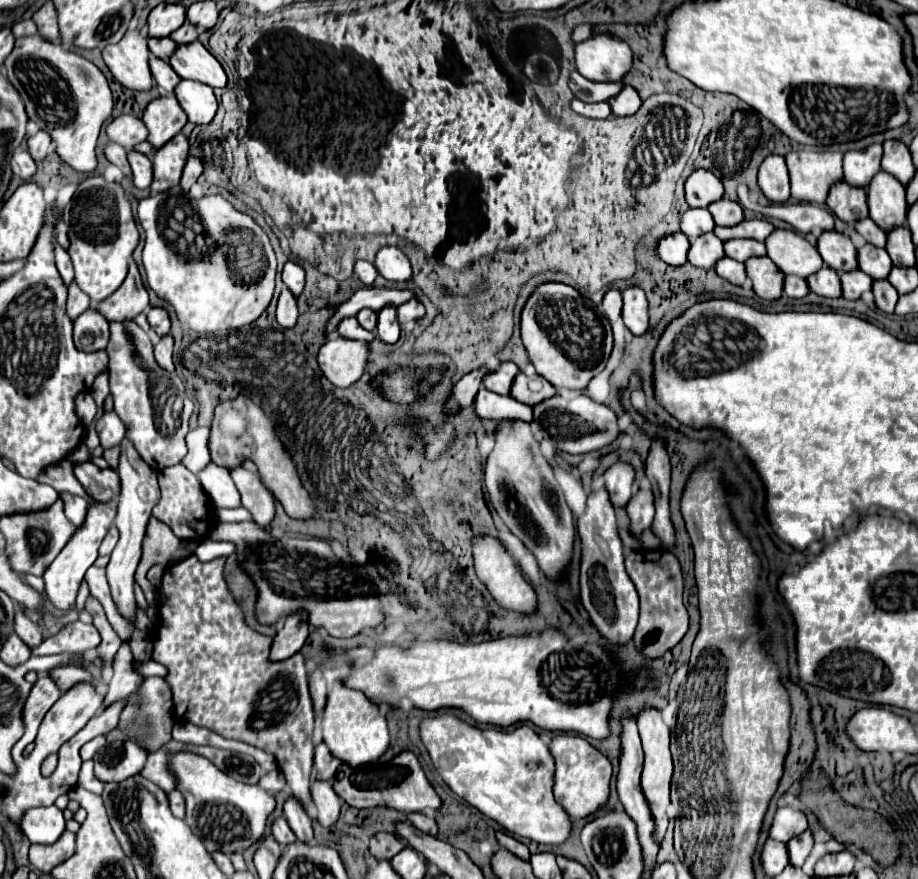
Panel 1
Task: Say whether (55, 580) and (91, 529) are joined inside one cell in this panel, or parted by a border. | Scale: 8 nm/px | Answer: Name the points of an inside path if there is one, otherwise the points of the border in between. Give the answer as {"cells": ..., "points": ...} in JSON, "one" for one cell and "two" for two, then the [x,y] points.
{"cells":"one","points":[[66,563]]}

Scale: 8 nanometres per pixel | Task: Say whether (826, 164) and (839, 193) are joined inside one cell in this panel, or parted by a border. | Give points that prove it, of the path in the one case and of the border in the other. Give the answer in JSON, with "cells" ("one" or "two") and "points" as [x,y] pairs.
{"cells":"two","points":[[825,206],[828,194],[830,193],[830,188],[832,188],[834,184],[844,181]]}

